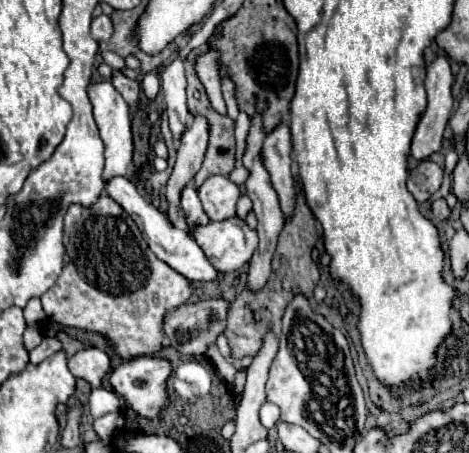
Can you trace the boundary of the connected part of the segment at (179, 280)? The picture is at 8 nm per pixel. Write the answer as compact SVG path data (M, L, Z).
M106 193L90 209L80 205L68 209L64 245L64 271L42 295L46 315L60 325L102 333L122 359L158 353L164 313L184 305L194 291L188 279L150 251L132 217Z

